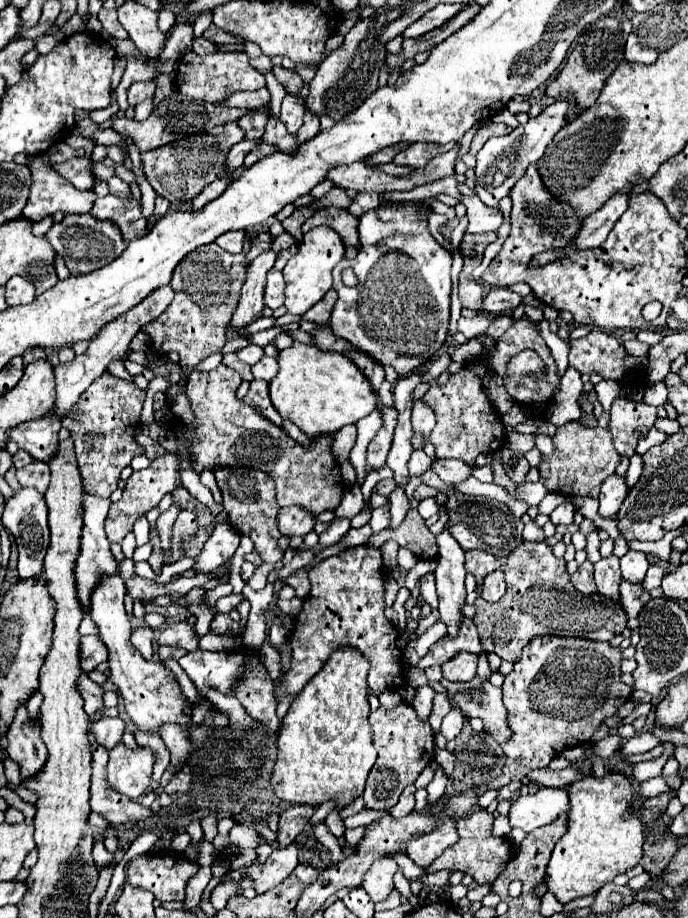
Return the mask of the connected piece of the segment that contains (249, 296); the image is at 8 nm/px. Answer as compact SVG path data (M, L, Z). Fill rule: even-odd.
M269 249L265 253L261 253L249 267L247 267L247 279L241 287L241 297L239 297L239 305L231 317L231 327L243 335L243 337L251 337L247 333L247 325L251 325L253 321L263 317L263 291L265 291L265 275L267 271L273 267L275 263L275 253Z

